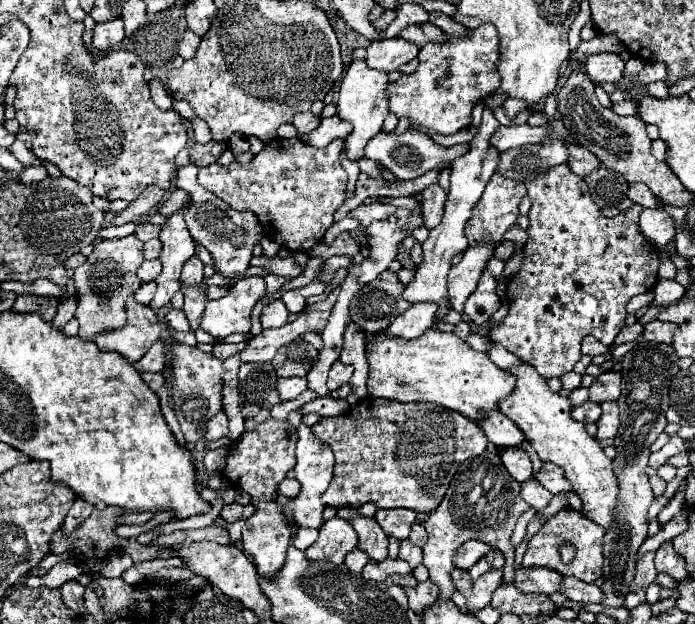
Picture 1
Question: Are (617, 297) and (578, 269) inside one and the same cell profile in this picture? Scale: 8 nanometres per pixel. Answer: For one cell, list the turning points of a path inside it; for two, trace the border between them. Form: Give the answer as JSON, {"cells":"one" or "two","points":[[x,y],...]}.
{"cells":"one","points":[[608,275]]}

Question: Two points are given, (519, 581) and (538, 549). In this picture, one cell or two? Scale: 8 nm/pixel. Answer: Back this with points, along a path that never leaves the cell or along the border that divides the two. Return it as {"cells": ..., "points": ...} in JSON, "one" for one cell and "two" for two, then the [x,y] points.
{"cells":"two","points":[[522,566],[524,566],[525,568],[547,567],[548,569],[553,569],[554,571],[557,571],[558,573],[560,573],[560,575],[563,576]]}

